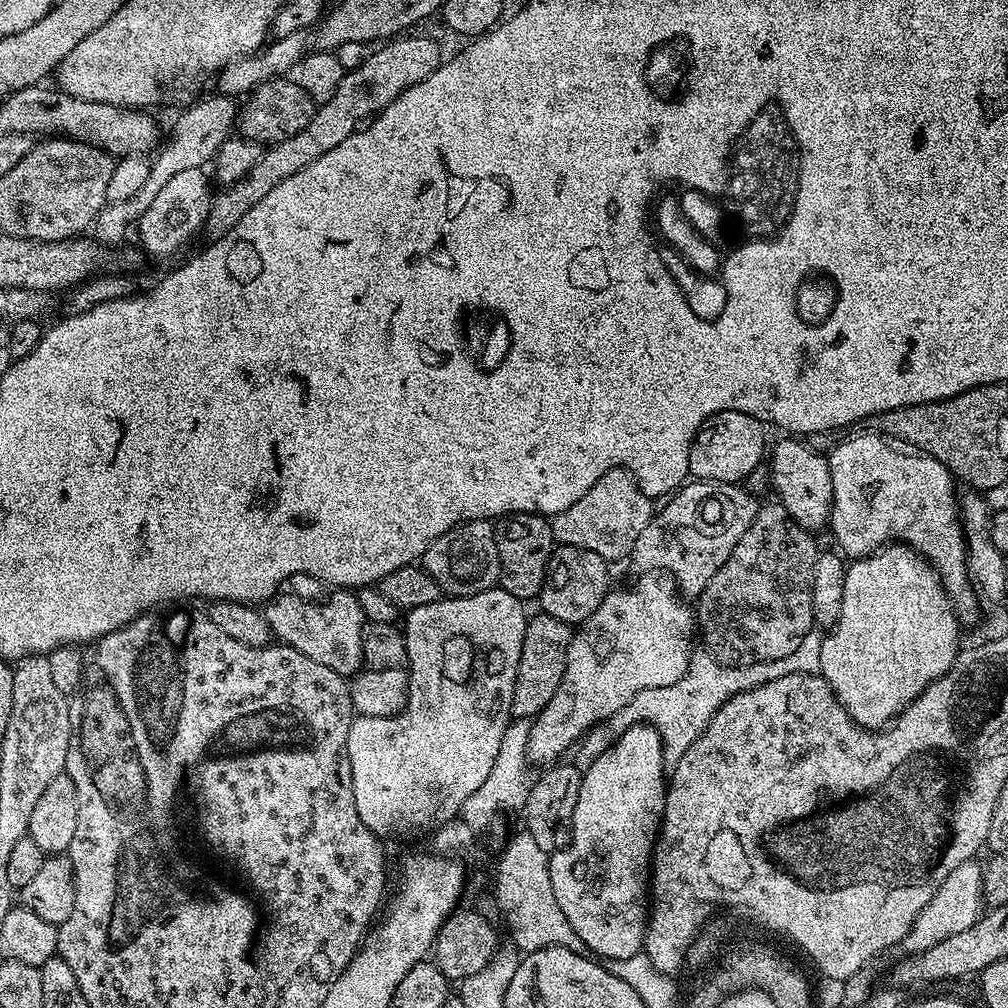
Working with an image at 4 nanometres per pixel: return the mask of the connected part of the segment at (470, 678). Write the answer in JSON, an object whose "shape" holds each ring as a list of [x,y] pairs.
{"shape":[[[499,586],[486,590],[482,594],[469,596],[448,596],[430,602],[426,606],[407,609],[402,620],[402,631],[406,642],[408,663],[408,701],[406,706],[396,716],[390,718],[370,718],[356,716],[350,726],[348,753],[350,754],[350,770],[354,786],[354,806],[358,806],[358,818],[367,828],[381,838],[387,836],[420,836],[423,832],[431,833],[444,823],[459,817],[463,803],[470,794],[486,781],[490,770],[494,770],[494,762],[498,758],[498,750],[504,741],[512,715],[512,699],[514,698],[514,678],[518,674],[518,658],[522,658],[522,638],[526,634],[528,616],[524,612],[525,605],[514,594]]]}

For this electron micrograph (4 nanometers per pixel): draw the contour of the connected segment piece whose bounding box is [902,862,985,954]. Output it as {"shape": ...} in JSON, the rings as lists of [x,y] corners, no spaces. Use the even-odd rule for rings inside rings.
{"shape":[[[969,862],[958,866],[946,882],[930,898],[930,902],[918,914],[918,918],[912,923],[912,929],[908,931],[908,936],[903,942],[902,948],[905,953],[921,952],[938,942],[943,942],[945,938],[951,938],[953,934],[962,934],[962,930],[970,930],[974,922],[979,920],[982,915],[982,909],[985,907],[984,902],[984,874],[981,865],[976,862]]]}

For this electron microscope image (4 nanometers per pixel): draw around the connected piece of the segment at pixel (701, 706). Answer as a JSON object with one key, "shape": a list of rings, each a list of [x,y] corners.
{"shape":[[[810,631],[806,638],[802,638],[802,646],[798,646],[794,654],[786,654],[786,658],[778,658],[774,662],[754,662],[754,666],[726,666],[706,650],[693,651],[688,659],[686,674],[678,678],[678,682],[670,686],[654,686],[654,690],[642,690],[642,694],[634,694],[634,698],[630,698],[630,702],[626,702],[618,714],[610,714],[610,718],[595,724],[575,749],[576,767],[581,770],[589,768],[594,761],[602,758],[602,754],[606,754],[606,750],[610,750],[610,746],[614,746],[614,742],[626,730],[635,724],[649,724],[662,740],[665,769],[676,768],[678,762],[682,762],[682,754],[686,754],[686,750],[698,742],[716,711],[730,698],[734,698],[734,694],[762,686],[762,682],[774,682],[774,678],[786,678],[786,674],[819,673],[824,637],[823,631]]]}

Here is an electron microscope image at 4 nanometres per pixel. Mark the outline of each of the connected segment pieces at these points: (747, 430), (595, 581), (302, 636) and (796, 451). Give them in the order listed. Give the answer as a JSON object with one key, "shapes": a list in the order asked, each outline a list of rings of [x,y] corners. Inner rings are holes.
{"shapes":[[[[726,410],[714,414],[698,430],[690,446],[688,471],[696,480],[709,480],[715,484],[740,484],[747,481],[752,473],[761,467],[760,459],[765,459],[765,425],[750,414],[738,410]]],[[[559,545],[553,551],[548,563],[548,573],[538,597],[543,615],[553,616],[573,626],[584,623],[603,602],[604,595],[610,591],[608,584],[609,561],[604,560],[594,550],[582,550],[578,546]]],[[[348,590],[333,591],[329,600],[303,600],[300,596],[277,595],[263,605],[262,611],[273,637],[279,643],[288,644],[294,650],[330,666],[340,676],[351,678],[361,671],[362,634],[366,623],[357,597]]],[[[780,438],[776,445],[771,445],[770,488],[776,491],[775,499],[802,526],[813,534],[827,525],[828,515],[832,512],[832,475],[828,469],[827,459],[819,456],[808,444],[803,444],[800,438]]]]}

